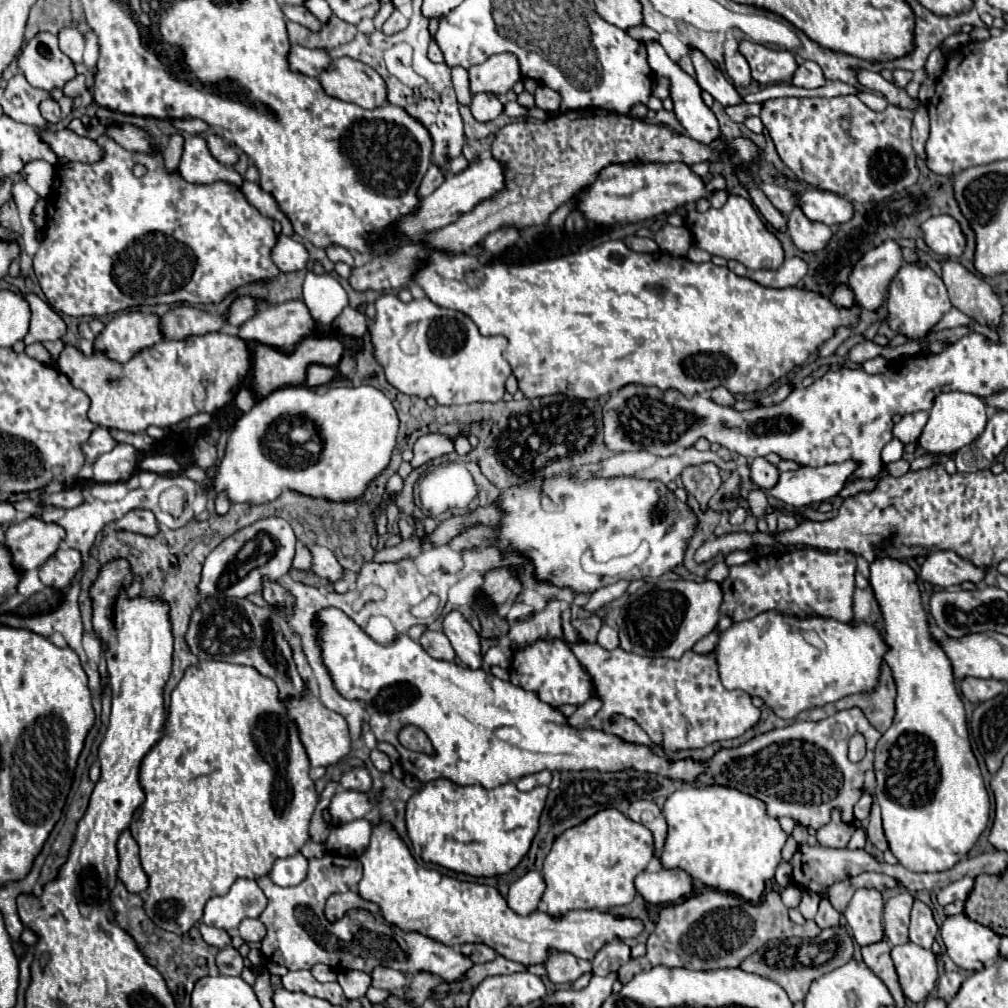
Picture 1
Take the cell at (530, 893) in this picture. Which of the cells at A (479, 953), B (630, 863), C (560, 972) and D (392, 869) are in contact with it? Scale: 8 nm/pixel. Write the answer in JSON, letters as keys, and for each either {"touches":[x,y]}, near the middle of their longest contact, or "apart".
{"A":"apart","B":{"touches":[544,883]},"C":"apart","D":{"touches":[516,912]}}

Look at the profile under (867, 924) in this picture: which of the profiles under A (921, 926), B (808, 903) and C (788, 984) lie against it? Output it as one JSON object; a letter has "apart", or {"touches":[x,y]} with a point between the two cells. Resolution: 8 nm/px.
{"A":"apart","B":"apart","C":{"touches":[851,935]}}

